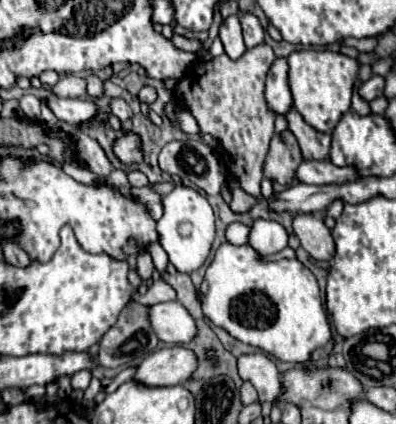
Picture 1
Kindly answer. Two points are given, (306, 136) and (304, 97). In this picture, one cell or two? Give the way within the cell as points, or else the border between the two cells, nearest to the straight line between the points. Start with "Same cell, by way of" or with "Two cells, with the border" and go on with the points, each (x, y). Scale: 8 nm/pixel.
Two cells, with the border (293, 107), (295, 107), (296, 111), (299, 111), (299, 114), (301, 114), (303, 120), (309, 126), (325, 134), (332, 133)

